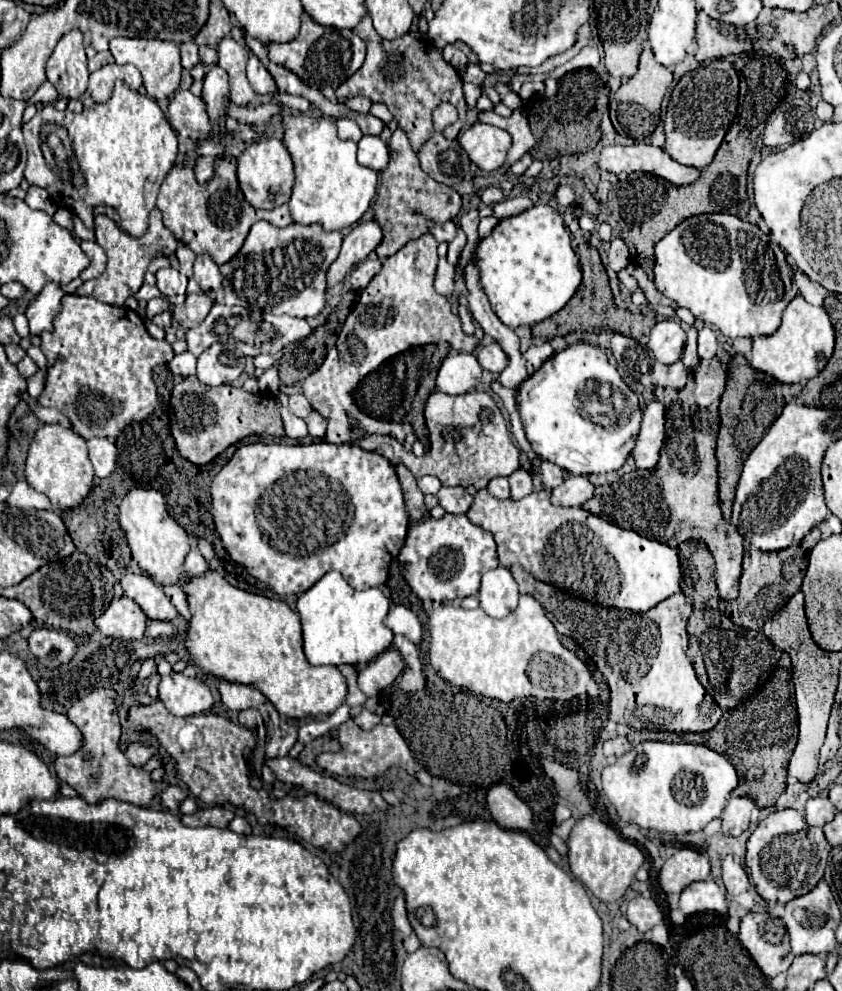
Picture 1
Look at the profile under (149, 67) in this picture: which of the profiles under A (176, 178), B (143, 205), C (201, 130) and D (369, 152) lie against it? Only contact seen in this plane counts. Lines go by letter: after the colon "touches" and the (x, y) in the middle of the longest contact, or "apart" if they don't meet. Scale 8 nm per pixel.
A: apart
B: touches (153, 98)
C: touches (173, 95)
D: apart

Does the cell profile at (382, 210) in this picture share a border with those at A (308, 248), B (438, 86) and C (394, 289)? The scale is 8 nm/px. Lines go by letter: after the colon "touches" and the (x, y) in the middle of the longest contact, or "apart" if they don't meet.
A: apart
B: touches (408, 140)
C: touches (404, 245)

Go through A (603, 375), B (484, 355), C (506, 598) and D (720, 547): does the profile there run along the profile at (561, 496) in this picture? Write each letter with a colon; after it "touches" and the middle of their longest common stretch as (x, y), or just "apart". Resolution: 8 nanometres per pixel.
A: touches (578, 474)
B: apart
C: apart
D: touches (590, 498)

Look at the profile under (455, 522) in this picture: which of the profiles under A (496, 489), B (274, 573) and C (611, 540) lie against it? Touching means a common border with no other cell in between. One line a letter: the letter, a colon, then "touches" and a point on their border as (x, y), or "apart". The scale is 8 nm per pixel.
A: apart
B: touches (404, 541)
C: touches (489, 532)

